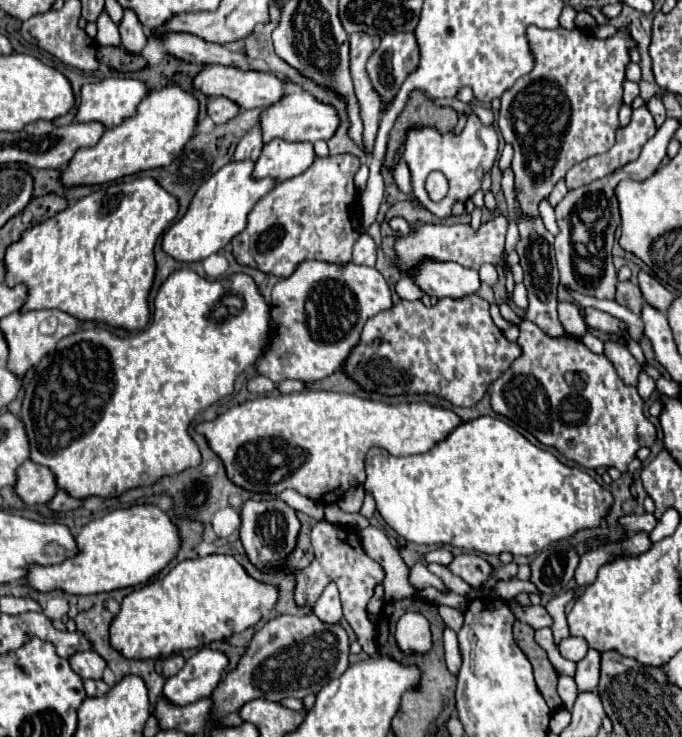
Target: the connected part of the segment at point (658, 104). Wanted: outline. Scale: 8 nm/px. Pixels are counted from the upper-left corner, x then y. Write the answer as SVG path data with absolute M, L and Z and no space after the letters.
M656 94L656 96L652 96L650 100L648 100L648 110L650 110L650 114L654 116L654 122L656 122L656 126L662 126L662 122L666 120L666 110L664 110L664 104L662 104L662 98Z

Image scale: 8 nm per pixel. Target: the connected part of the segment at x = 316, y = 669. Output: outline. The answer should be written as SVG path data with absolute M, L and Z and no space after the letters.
M316 614L302 616L278 616L268 620L250 640L244 656L238 660L234 670L228 670L220 684L212 692L212 706L216 706L216 718L224 718L224 714L232 714L242 708L242 704L264 698L272 702L280 702L284 698L304 698L308 694L318 694L328 682L342 676L348 668L348 636L340 624L324 624L316 618Z

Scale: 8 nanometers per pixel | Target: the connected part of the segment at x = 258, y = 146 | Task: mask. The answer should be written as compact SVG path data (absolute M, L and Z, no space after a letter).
M254 126L252 130L248 130L248 134L238 142L236 152L234 152L234 160L242 162L242 160L252 160L256 162L262 150L262 134L260 134L260 126Z

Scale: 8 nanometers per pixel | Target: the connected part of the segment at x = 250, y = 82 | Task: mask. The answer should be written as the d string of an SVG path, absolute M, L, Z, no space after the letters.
M210 64L204 66L202 72L198 72L192 78L192 88L200 90L202 94L206 94L208 98L216 98L216 96L224 96L224 98L232 98L232 102L236 102L242 110L250 110L250 108L266 108L274 102L278 102L284 96L284 82L266 72L252 72L252 70L240 70L240 68L230 68L230 66L220 66L220 64Z

